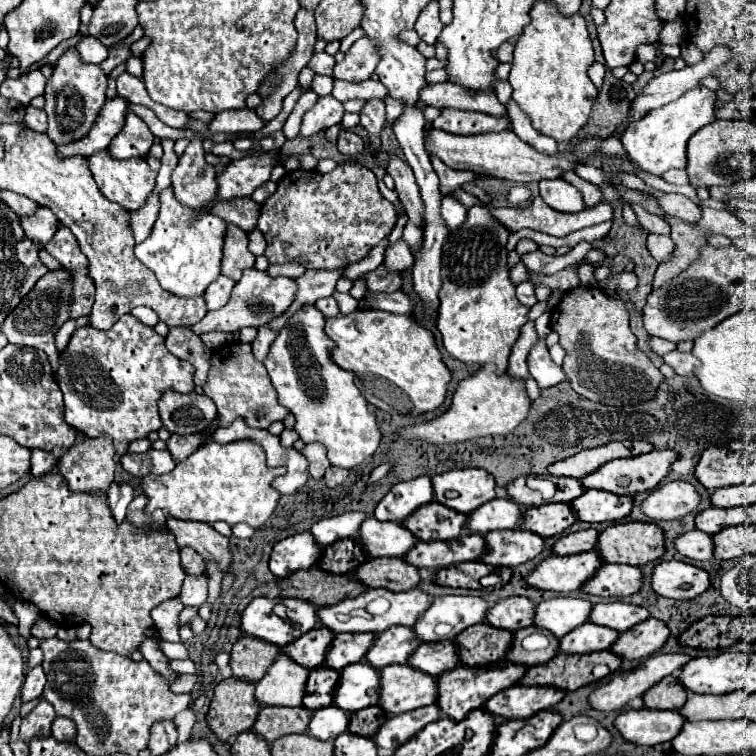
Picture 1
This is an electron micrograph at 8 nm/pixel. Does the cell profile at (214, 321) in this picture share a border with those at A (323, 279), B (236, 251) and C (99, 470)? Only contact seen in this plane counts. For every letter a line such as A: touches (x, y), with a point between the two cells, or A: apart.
A: touches (288, 306)
B: touches (243, 271)
C: apart

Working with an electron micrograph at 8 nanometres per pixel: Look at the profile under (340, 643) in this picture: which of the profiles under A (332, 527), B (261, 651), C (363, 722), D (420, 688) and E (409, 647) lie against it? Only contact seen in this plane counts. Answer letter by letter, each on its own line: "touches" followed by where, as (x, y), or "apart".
A: apart
B: apart
C: apart
D: apart
E: touches (371, 646)

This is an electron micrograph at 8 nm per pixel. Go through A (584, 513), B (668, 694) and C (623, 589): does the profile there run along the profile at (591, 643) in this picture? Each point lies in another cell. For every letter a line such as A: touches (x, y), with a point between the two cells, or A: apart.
A: apart
B: apart
C: apart

